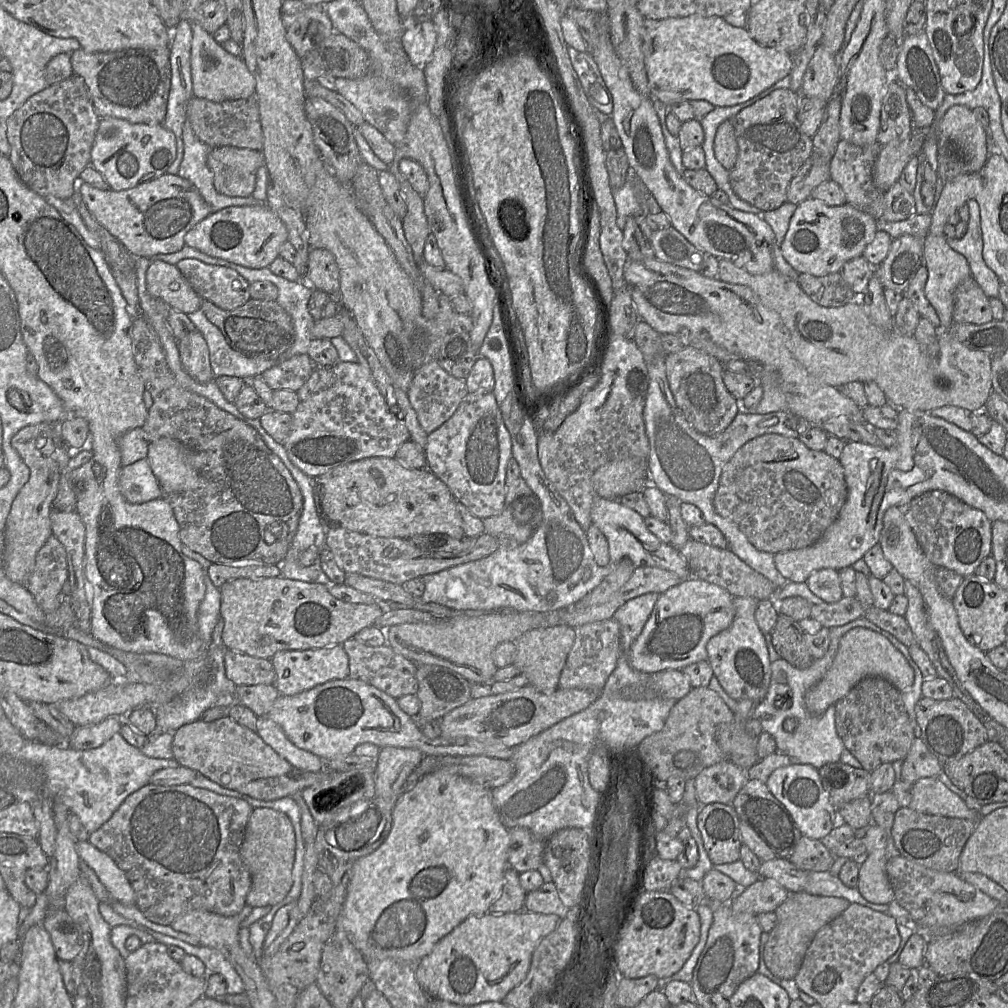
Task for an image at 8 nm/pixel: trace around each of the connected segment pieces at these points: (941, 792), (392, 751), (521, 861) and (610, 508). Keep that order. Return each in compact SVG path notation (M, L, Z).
M938 776L920 778L913 784L911 809L933 815L979 821L979 812L967 807L965 801L952 792Z
M381 748L375 771L376 797L397 801L407 790L407 778L423 758L424 754L413 748Z
M522 827L509 829L508 867L518 873L537 870L543 863L545 842Z
M596 497L591 508L591 521L606 537L611 564L629 560L637 567L657 567L675 573L681 580L690 578L685 559L671 544L660 541L646 527L644 518L622 505L617 499Z

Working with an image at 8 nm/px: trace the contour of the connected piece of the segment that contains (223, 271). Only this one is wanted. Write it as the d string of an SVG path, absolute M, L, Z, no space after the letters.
M194 258L182 259L176 267L201 299L210 301L218 308L234 310L251 298L250 283L231 268Z

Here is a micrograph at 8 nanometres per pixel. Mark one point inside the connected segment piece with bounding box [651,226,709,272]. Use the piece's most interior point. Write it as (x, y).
(670, 246)

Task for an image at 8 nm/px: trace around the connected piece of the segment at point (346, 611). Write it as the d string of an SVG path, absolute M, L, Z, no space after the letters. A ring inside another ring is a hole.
M238 578L224 583L221 592L223 645L247 655L271 659L281 650L308 650L342 645L361 630L376 626L383 614L378 601L353 604L333 597L326 585L284 578Z

